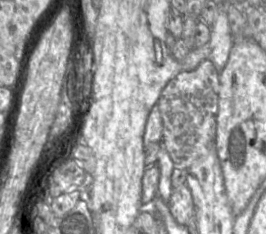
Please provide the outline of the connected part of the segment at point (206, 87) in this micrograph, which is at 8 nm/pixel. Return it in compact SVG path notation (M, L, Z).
M210 59L194 70L179 72L168 81L158 99L162 118L162 141L174 166L187 169L214 147L218 112L219 71Z

